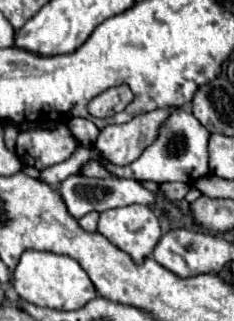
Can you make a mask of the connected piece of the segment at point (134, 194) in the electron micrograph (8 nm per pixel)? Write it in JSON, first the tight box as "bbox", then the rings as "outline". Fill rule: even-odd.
{"bbox":[59,175,157,219],"outline":[[[71,175],[69,179],[65,179],[59,187],[59,193],[69,209],[69,213],[75,219],[81,219],[83,215],[91,213],[91,211],[109,211],[109,209],[117,209],[117,207],[125,207],[125,205],[147,205],[147,207],[155,207],[157,203],[157,195],[147,191],[139,181],[135,179],[123,179],[123,177],[105,177],[105,179],[95,179],[95,177],[85,177],[85,175]]]}

